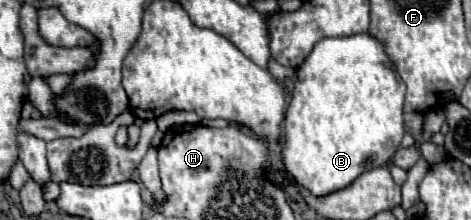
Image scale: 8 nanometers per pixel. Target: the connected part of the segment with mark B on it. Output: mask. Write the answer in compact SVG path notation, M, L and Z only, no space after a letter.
M369 34L323 38L307 56L303 66L299 66L293 96L285 112L285 136L281 146L285 172L289 172L289 176L301 188L307 188L313 196L321 198L351 186L363 172L385 166L405 134L403 100L405 86L399 82L397 72L379 40L371 38Z

